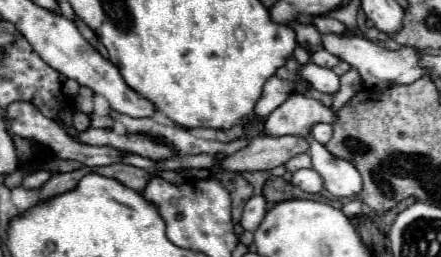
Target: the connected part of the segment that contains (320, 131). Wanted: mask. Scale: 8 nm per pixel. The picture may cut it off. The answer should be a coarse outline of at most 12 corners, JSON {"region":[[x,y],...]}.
{"region":[[315,124],[311,130],[317,142],[327,144],[333,134],[331,124]]}

